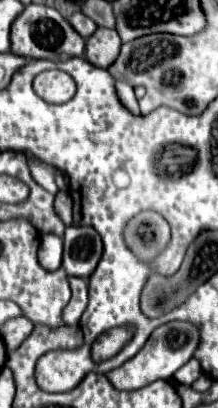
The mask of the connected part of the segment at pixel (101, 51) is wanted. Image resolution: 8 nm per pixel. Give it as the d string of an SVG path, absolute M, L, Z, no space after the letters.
M100 27L92 39L86 41L86 53L84 57L96 65L96 67L102 67L102 69L108 69L118 53L120 53L120 47L122 47L122 39L118 35L116 29L104 29Z

